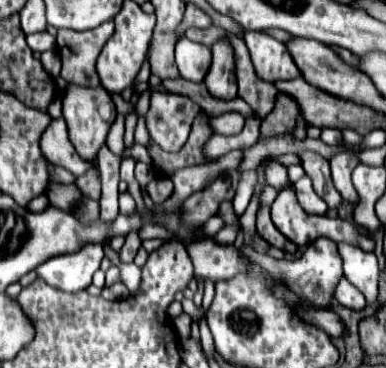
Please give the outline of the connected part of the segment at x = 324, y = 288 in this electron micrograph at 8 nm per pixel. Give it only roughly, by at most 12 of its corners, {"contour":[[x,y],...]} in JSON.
{"contour":[[313,240],[297,260],[242,246],[293,292],[329,306],[343,274],[337,244]]}

